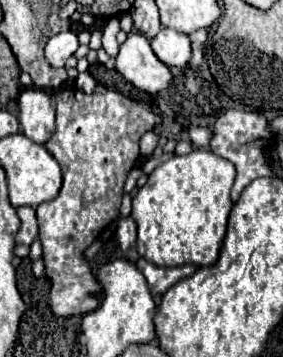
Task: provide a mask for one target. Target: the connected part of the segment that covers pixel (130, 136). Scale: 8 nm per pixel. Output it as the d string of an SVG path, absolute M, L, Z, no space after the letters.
M97 85L97 89L91 95L77 89L63 89L53 95L53 103L57 107L57 129L51 135L51 139L45 143L45 147L61 165L63 187L55 199L41 203L37 207L37 221L39 221L39 239L43 245L45 275L51 279L49 307L55 317L71 317L71 315L91 313L101 303L101 285L95 279L89 261L85 259L85 249L117 217L123 183L139 157L139 137L145 131L157 127L161 123L161 117L145 109L141 103L117 91L111 91L103 85Z

